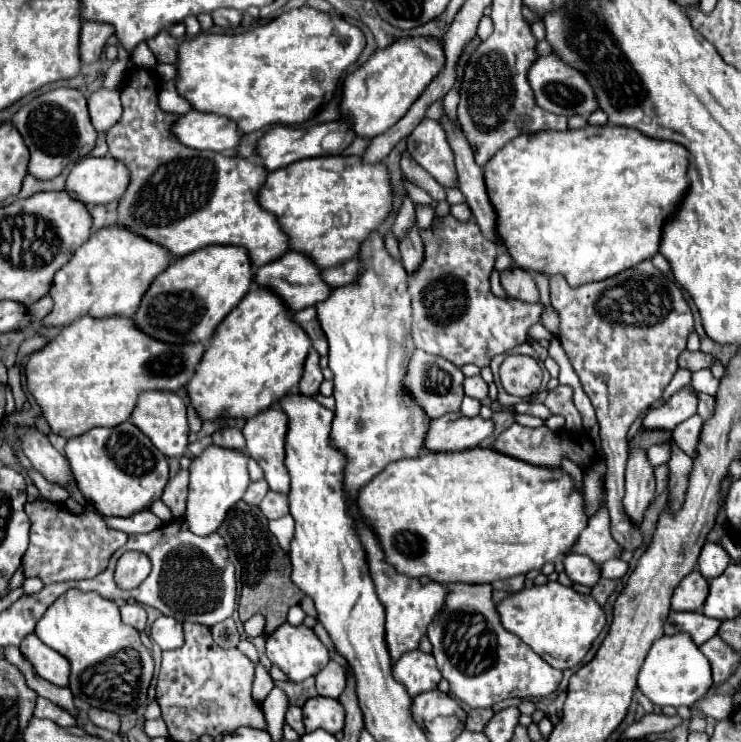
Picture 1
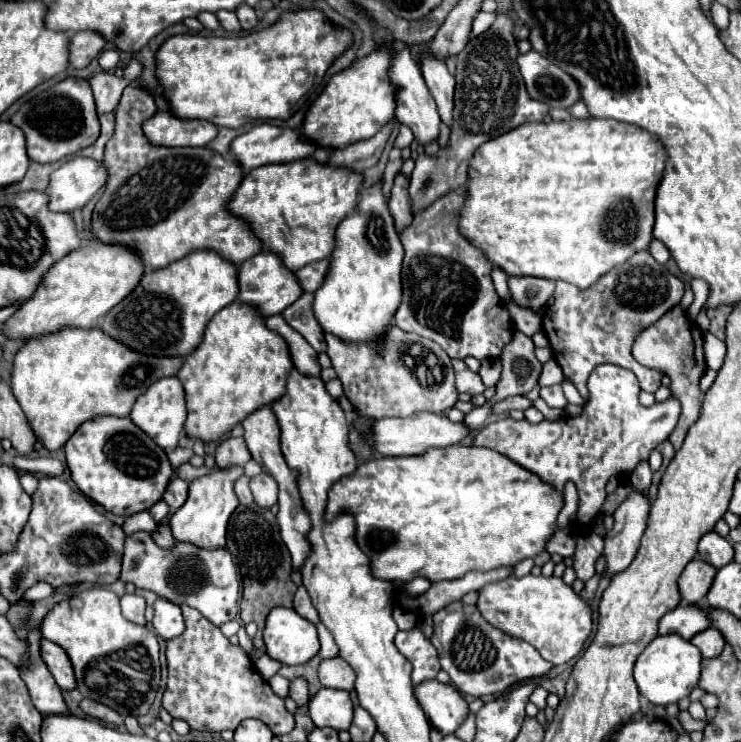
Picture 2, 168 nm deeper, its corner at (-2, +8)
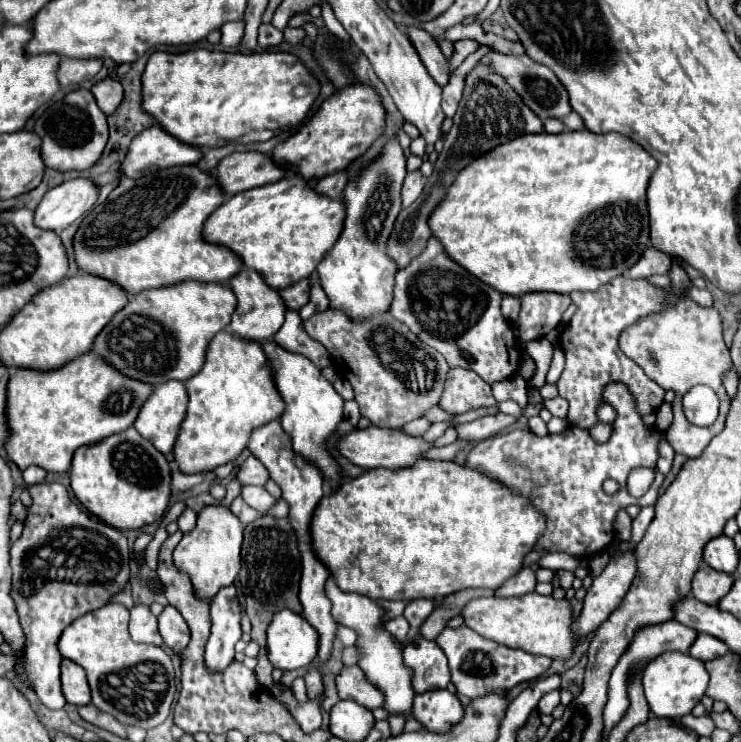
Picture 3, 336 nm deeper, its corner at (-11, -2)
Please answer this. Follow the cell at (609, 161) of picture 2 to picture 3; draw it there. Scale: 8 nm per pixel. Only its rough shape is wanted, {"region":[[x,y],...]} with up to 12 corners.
{"region":[[524,134],[428,218],[500,294],[598,290],[650,242],[656,160]]}

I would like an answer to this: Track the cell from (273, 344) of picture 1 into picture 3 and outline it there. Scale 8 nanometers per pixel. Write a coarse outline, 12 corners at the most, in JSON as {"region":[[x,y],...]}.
{"region":[[214,336],[184,382],[182,474],[236,460],[282,416],[258,342]]}

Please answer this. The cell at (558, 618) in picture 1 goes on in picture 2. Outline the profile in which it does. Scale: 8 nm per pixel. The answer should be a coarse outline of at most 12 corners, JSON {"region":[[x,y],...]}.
{"region":[[557,576],[487,584],[477,608],[553,664],[593,630],[591,606]]}

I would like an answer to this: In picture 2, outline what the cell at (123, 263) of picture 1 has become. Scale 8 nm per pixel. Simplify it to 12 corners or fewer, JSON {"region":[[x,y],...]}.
{"region":[[91,238],[5,322],[11,338],[95,328],[143,264]]}

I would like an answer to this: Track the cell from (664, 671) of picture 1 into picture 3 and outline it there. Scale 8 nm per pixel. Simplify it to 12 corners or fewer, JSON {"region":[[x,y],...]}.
{"region":[[666,652],[642,670],[650,710],[692,712],[708,686],[702,660]]}

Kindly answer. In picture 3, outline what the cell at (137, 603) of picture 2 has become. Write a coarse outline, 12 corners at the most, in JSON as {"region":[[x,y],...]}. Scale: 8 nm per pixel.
{"region":[[148,606],[130,610],[130,636],[162,646],[156,616]]}

